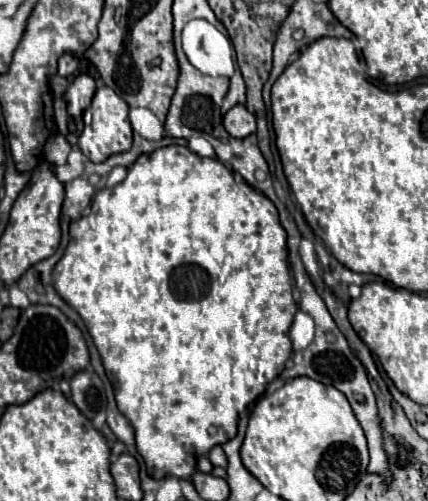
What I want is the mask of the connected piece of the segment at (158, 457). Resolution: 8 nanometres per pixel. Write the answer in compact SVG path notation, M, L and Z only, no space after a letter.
M179 144L159 148L151 154L141 154L129 168L123 182L111 188L103 188L95 194L91 214L71 222L71 242L53 268L55 290L83 318L101 354L107 378L115 388L119 412L131 422L135 430L137 452L145 458L147 472L153 478L163 478L167 474L189 478L189 474L195 470L197 456L205 456L213 446L233 438L237 434L239 412L259 394L263 394L267 384L283 372L285 360L291 356L289 328L297 312L287 264L285 238L287 234L279 224L277 210L263 192L251 188L245 182L237 182L233 174L223 164L219 164L217 158L201 158L199 154Z

